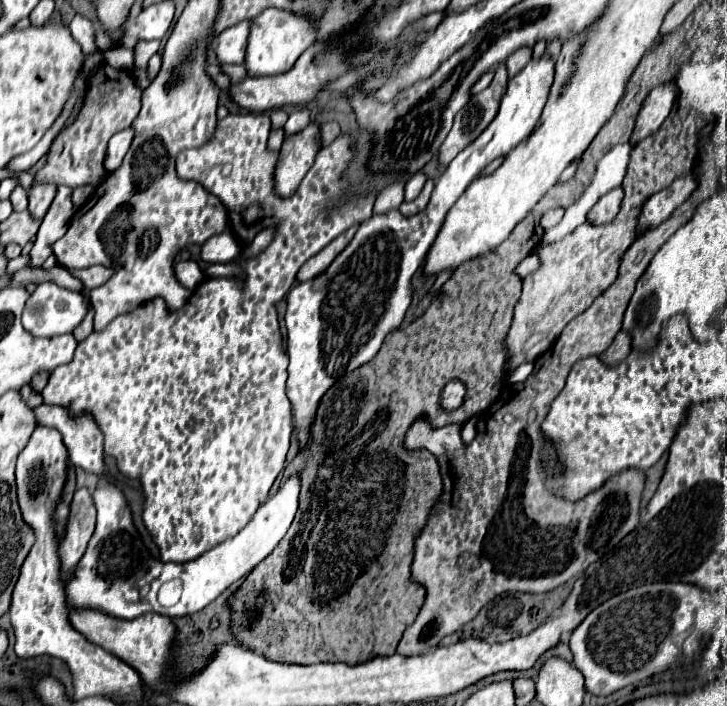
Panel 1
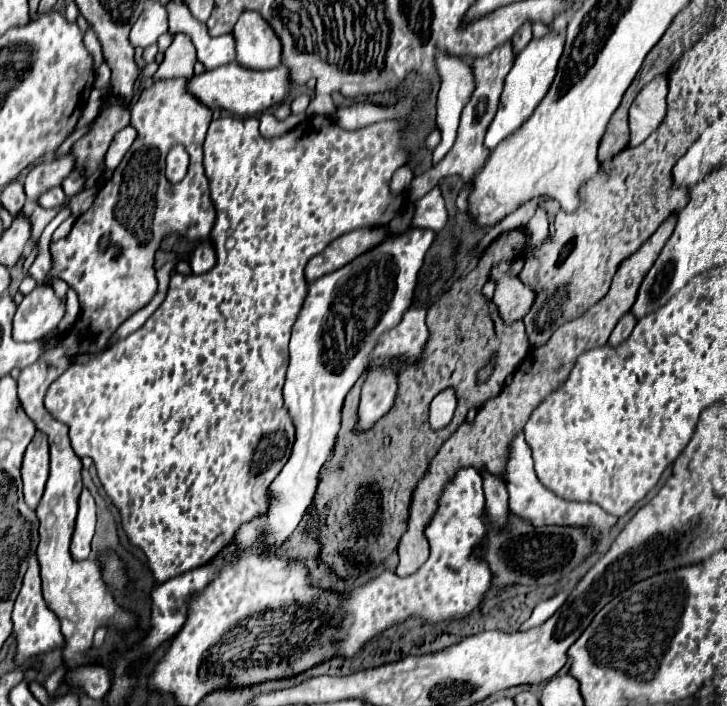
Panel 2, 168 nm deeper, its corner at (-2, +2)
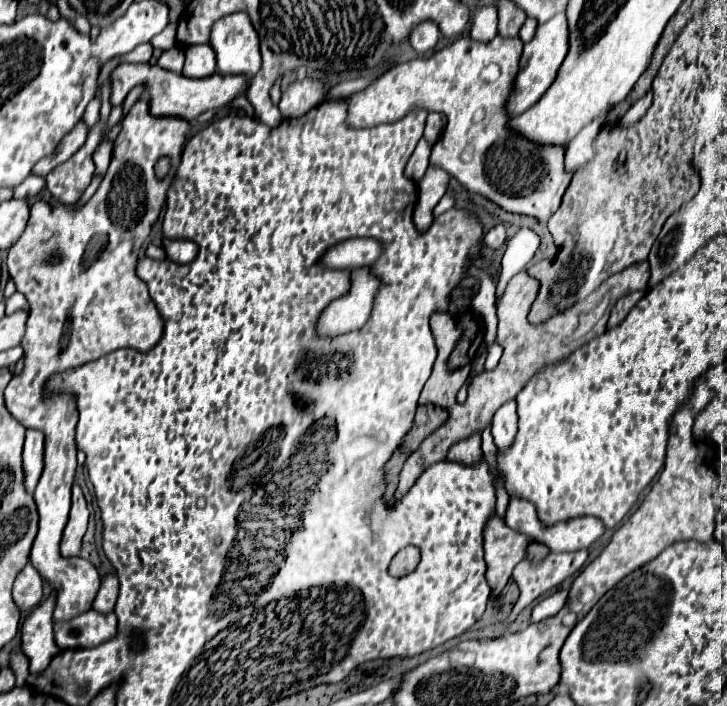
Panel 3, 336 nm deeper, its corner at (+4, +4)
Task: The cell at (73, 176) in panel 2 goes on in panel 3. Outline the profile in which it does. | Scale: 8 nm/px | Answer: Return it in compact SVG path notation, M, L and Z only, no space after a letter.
M109 81L103 85L103 93L101 93L101 123L95 125L89 131L89 137L85 141L85 145L63 165L55 167L47 177L47 189L49 193L63 205L71 205L75 203L85 189L89 187L91 179L93 179L93 171L95 171L95 163L93 163L93 151L97 149L99 141L101 141L101 131L105 125L105 119L109 117L111 111L111 103L109 103Z

